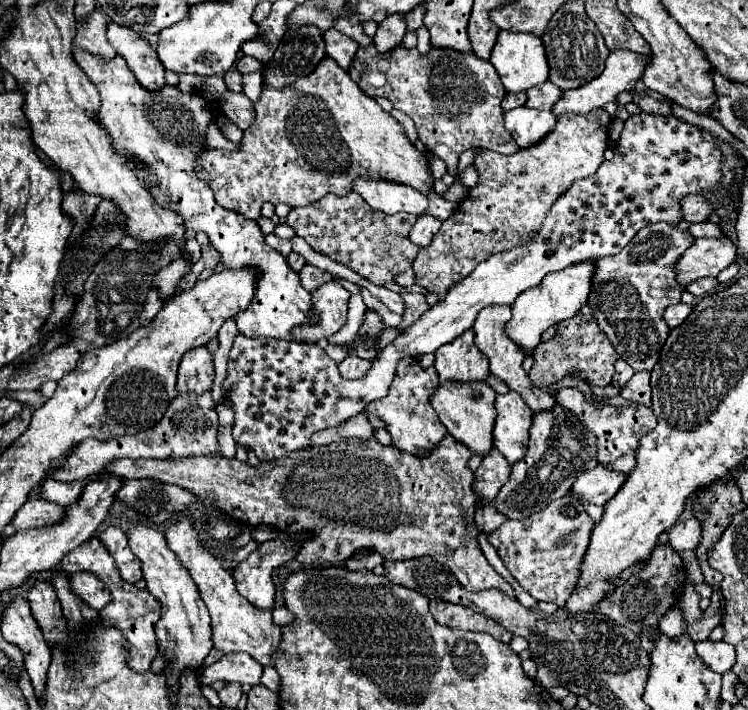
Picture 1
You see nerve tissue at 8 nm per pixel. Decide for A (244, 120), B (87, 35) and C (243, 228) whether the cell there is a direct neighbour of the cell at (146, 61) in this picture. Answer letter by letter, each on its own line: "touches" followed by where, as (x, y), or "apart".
A: apart
B: touches (109, 41)
C: touches (135, 77)

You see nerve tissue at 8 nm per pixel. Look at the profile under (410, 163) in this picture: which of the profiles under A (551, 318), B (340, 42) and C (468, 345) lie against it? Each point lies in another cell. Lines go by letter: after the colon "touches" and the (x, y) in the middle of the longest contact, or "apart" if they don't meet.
A: apart
B: touches (337, 63)
C: apart

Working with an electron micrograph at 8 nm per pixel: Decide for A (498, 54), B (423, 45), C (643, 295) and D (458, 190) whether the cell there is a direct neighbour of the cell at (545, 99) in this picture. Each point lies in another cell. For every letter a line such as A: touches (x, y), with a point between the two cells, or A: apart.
A: touches (536, 85)
B: apart
C: apart
D: apart

